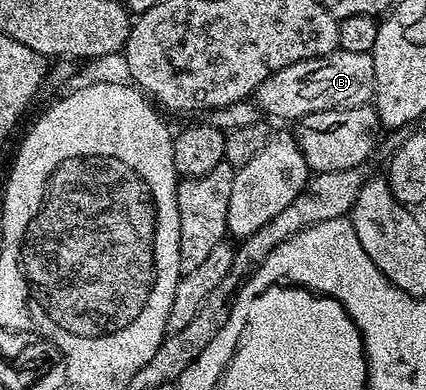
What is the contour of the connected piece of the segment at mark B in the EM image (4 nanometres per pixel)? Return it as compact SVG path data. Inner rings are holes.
M338 49L335 53L283 67L283 71L275 71L275 75L263 79L255 94L257 108L266 118L282 117L293 123L319 111L368 105L374 100L375 67L372 65L372 57L372 53Z

